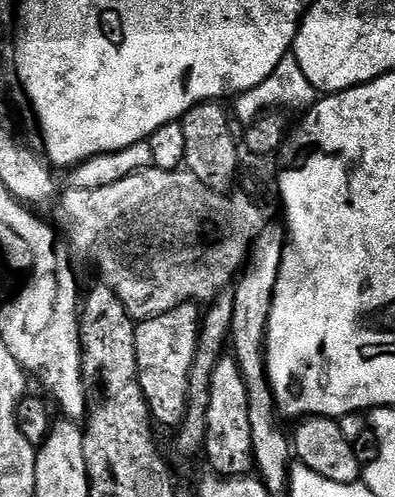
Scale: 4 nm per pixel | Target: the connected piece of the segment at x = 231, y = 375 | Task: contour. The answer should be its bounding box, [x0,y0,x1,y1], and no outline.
[204,356,255,476]

